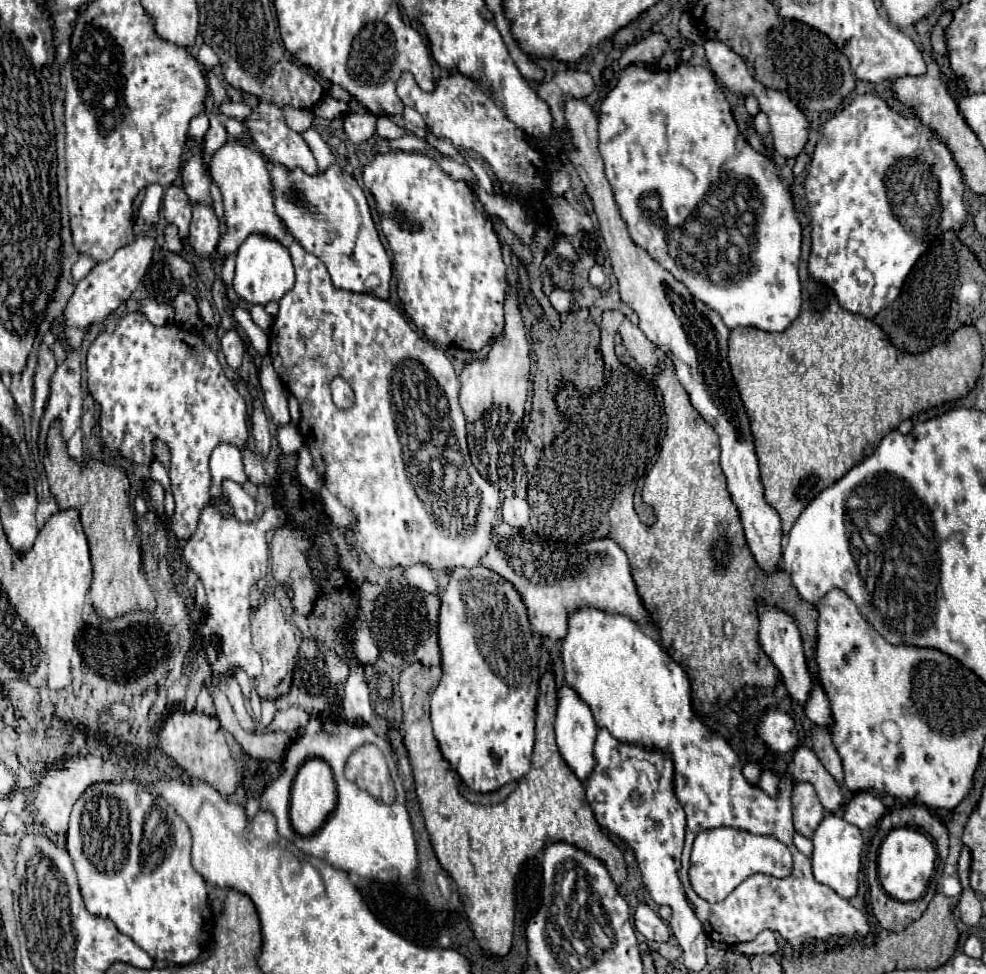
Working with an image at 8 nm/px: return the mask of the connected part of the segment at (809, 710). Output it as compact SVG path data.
M817 684L813 686L813 690L809 694L809 700L805 704L805 714L809 716L811 722L815 722L817 726L821 726L825 730L833 728L833 716L829 712L829 700L827 700L823 688Z

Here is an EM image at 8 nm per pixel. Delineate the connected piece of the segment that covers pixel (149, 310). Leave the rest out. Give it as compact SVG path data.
M145 300L143 302L143 314L147 316L147 320L155 326L165 326L165 324L171 324L173 322L173 306L167 306L167 304L159 304L155 300Z

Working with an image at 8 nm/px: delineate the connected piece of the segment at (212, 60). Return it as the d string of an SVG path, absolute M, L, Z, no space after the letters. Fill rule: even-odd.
M201 46L201 50L199 50L199 54L197 54L197 60L205 66L205 68L213 68L219 60L217 60L217 54L209 48L209 46Z

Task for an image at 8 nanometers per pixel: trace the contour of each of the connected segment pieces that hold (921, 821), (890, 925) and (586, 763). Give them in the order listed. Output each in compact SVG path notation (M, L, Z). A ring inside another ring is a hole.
M907 806L907 808L901 808L901 810L893 810L877 826L877 836L875 836L877 848L879 848L881 840L887 836L887 832L891 828L901 828L901 826L917 828L917 830L925 832L927 836L931 836L931 840L935 842L935 848L937 848L937 856L939 856L937 870L941 870L943 862L947 858L947 848L949 848L947 830L941 824L941 820L935 818L935 816L931 816L925 806Z
M871 856L867 880L869 880L869 886L871 886L873 916L879 920L879 924L881 924L885 930L901 932L905 926L909 926L913 920L917 920L917 918L925 912L925 908L927 908L927 904L929 904L929 900L931 900L931 896L933 896L933 888L935 888L937 878L939 878L937 874L939 874L939 872L935 872L935 876L933 876L933 880L931 880L931 888L929 888L929 892L927 892L921 900L910 903L901 902L895 898L891 898L891 896L883 890L883 886L879 884L877 872L875 872L875 860L873 860L873 856Z
M563 686L559 690L559 706L557 706L555 732L557 732L557 746L561 750L563 760L577 774L577 778L581 782L585 782L587 776L591 774L593 766L595 766L595 760L593 760L593 742L595 742L595 736L597 736L597 726L595 726L595 720L591 716L589 706L569 686Z

